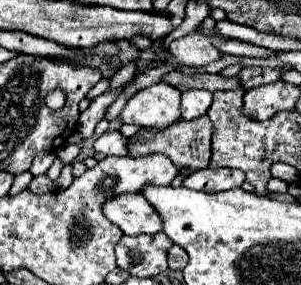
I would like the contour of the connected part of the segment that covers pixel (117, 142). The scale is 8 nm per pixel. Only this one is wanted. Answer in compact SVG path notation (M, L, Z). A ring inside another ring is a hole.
M110 131L94 141L94 151L102 155L128 155L126 141L128 139L122 137L118 131Z

